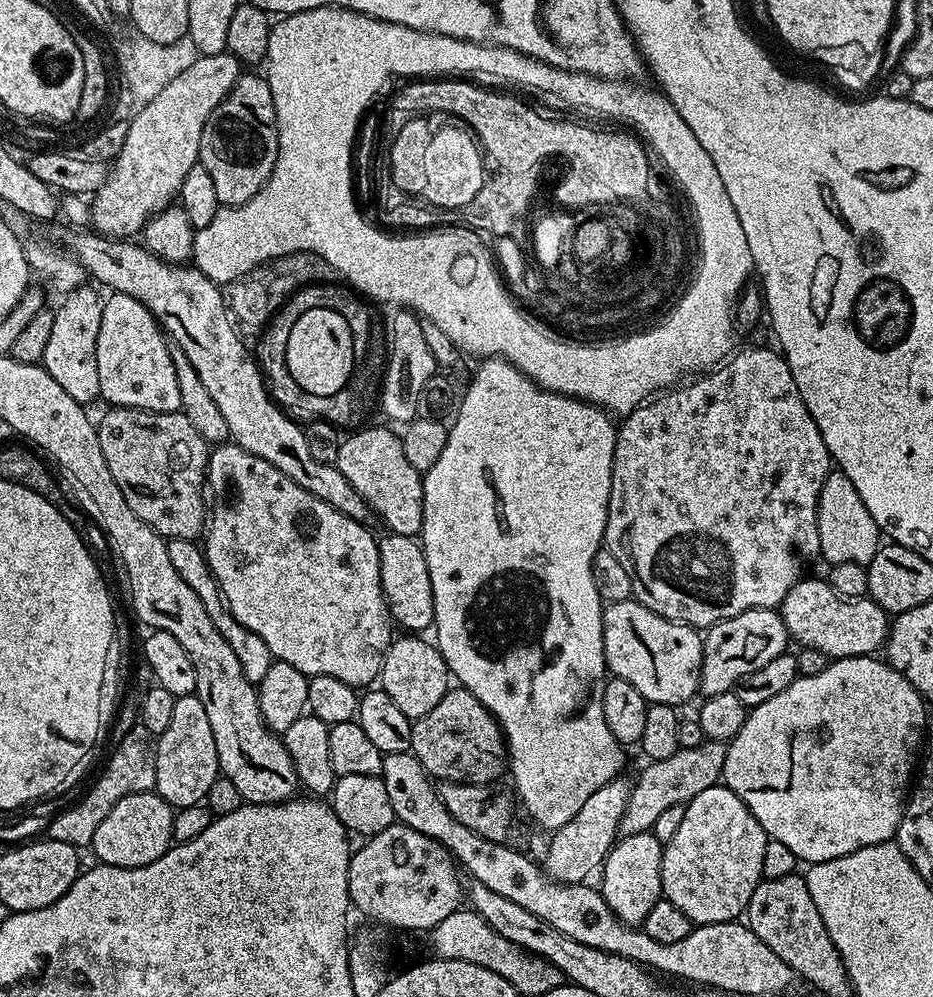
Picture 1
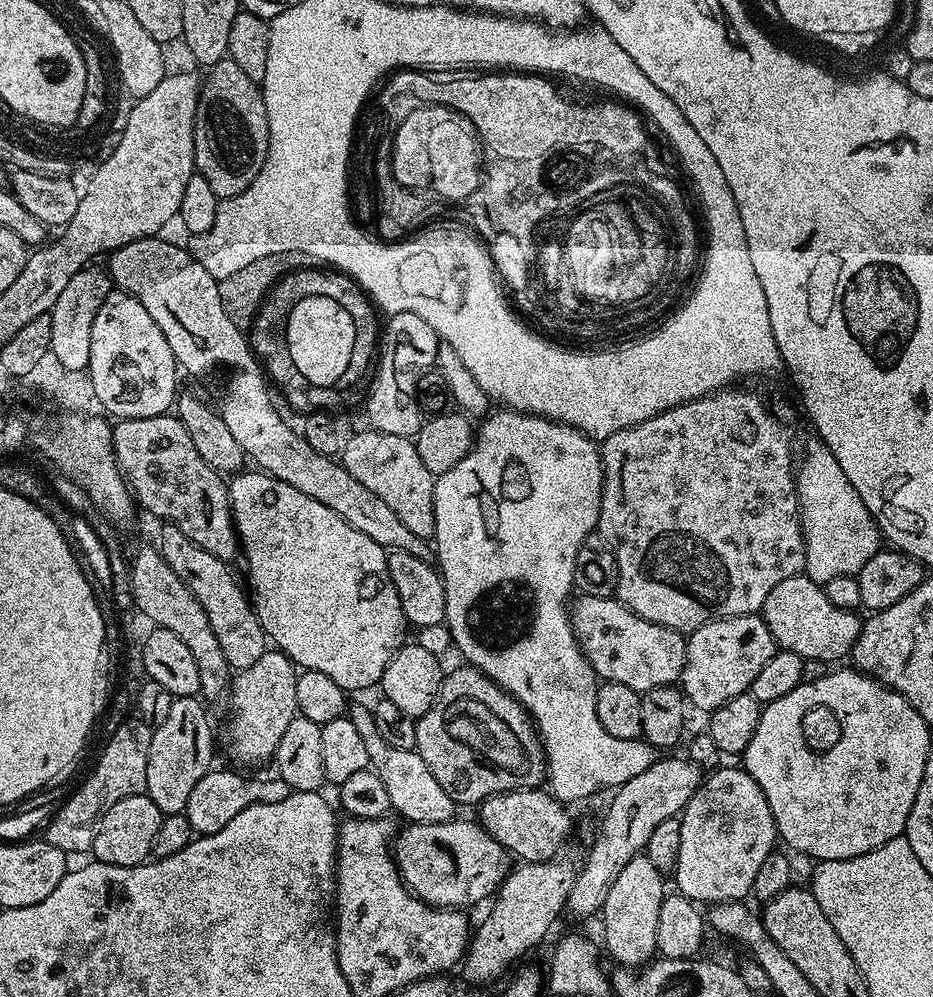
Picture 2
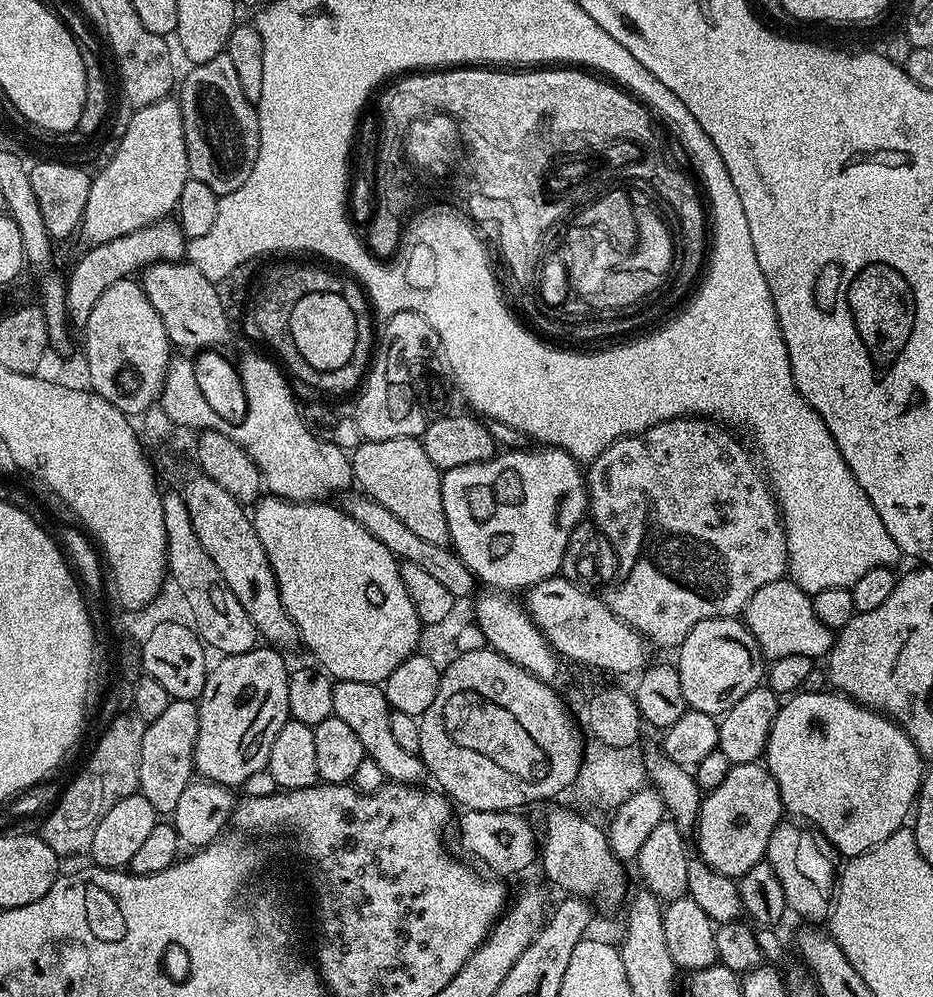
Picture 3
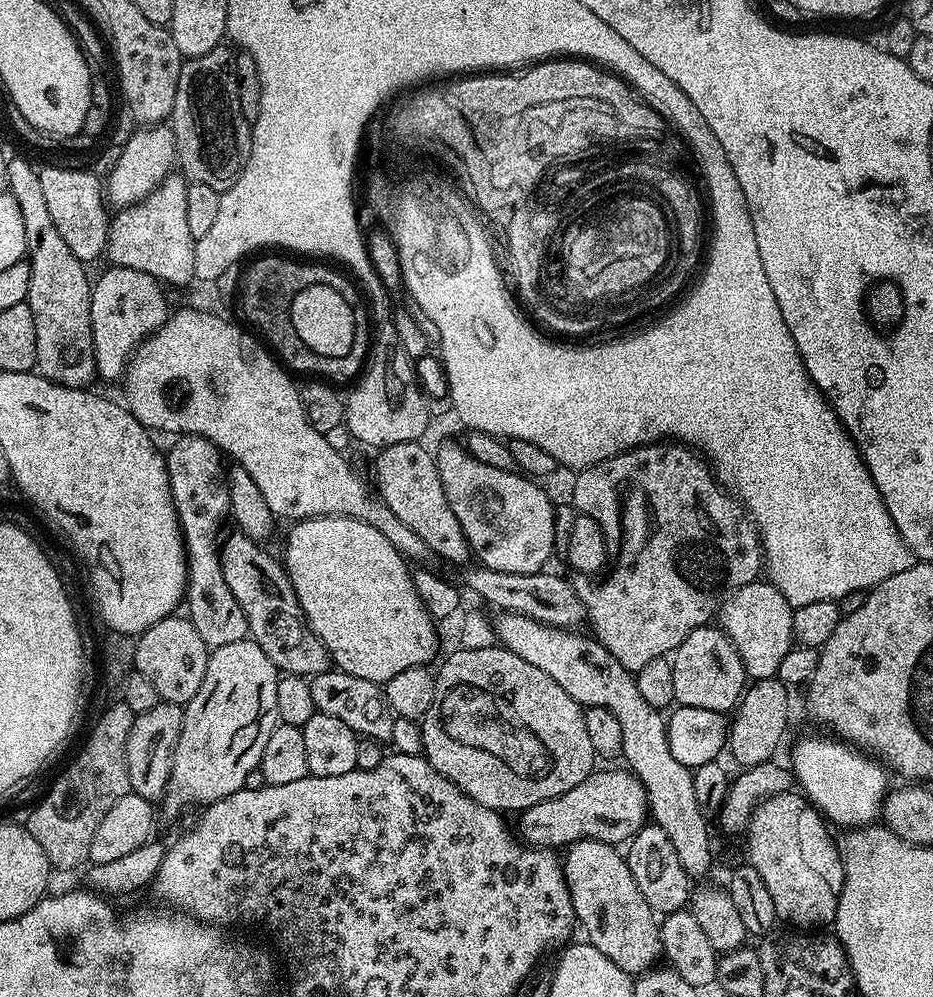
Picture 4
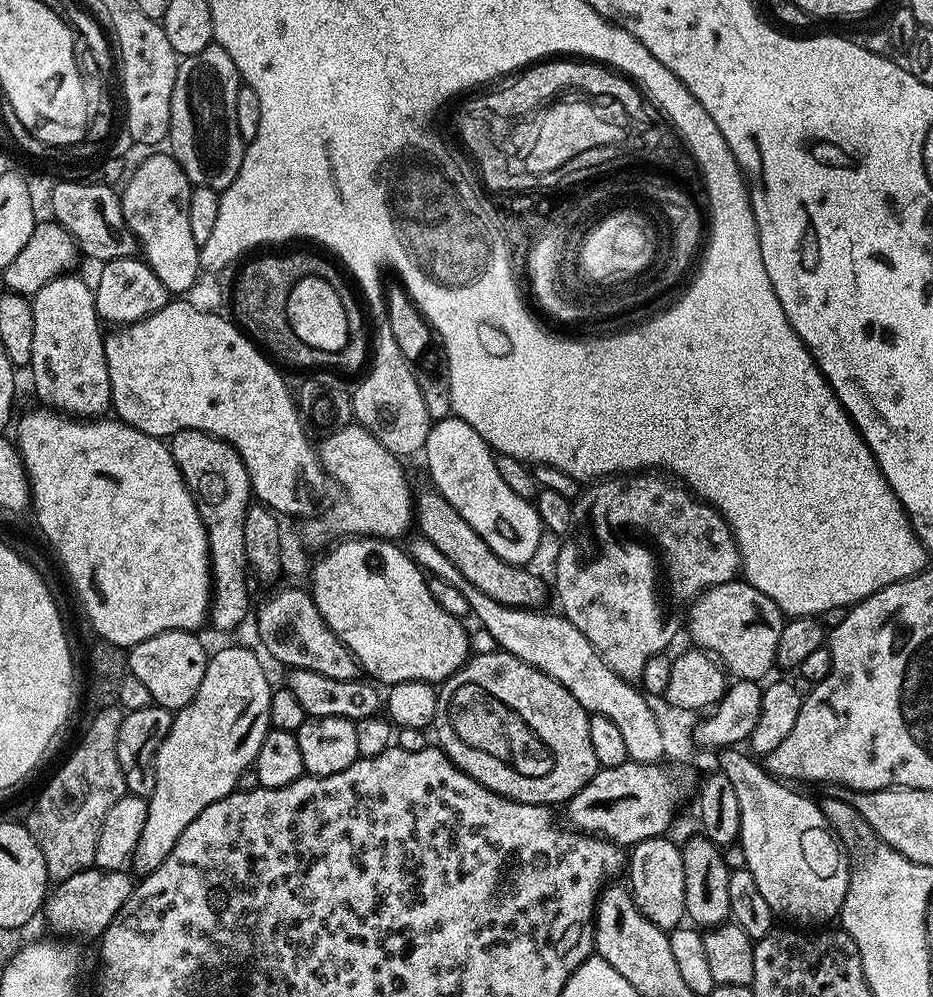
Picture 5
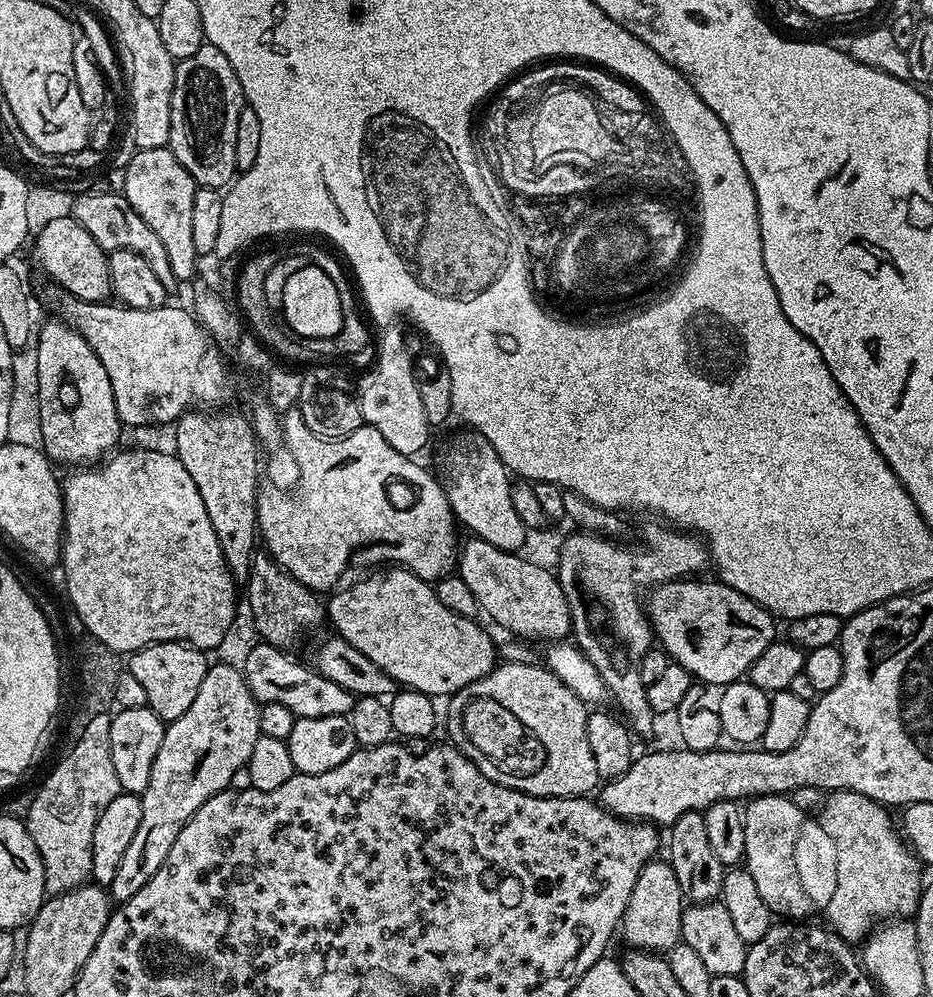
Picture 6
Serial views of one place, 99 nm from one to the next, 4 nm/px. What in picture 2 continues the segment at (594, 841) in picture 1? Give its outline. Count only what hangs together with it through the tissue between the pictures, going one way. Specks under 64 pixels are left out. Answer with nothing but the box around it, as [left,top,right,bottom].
[466,862,578,980]

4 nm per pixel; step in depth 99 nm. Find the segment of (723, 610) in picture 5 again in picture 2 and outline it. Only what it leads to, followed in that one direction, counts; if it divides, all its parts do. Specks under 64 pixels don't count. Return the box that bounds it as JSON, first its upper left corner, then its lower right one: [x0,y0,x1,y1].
[762,574,862,662]

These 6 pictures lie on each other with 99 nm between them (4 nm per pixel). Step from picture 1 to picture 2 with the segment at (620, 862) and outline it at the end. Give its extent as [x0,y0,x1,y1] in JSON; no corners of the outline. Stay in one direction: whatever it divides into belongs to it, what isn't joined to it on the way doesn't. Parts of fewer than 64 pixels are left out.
[602,854,666,966]

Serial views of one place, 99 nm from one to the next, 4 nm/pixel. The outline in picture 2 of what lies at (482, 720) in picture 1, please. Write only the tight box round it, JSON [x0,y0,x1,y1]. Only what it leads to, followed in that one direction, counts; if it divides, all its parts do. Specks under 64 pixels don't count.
[416,666,546,805]

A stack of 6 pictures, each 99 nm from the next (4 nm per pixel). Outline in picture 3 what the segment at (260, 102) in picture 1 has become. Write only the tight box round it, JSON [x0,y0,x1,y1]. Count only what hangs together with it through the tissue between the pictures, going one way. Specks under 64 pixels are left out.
[178,54,260,194]

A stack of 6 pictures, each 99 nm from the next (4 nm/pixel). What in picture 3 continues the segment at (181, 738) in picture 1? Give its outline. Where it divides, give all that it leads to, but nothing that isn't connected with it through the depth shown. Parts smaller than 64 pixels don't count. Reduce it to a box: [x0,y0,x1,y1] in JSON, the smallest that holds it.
[138,700,198,814]

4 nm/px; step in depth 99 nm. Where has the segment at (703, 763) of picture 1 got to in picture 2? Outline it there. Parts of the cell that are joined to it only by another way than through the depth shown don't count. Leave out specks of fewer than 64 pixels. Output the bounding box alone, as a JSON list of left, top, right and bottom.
[566,756,702,916]

